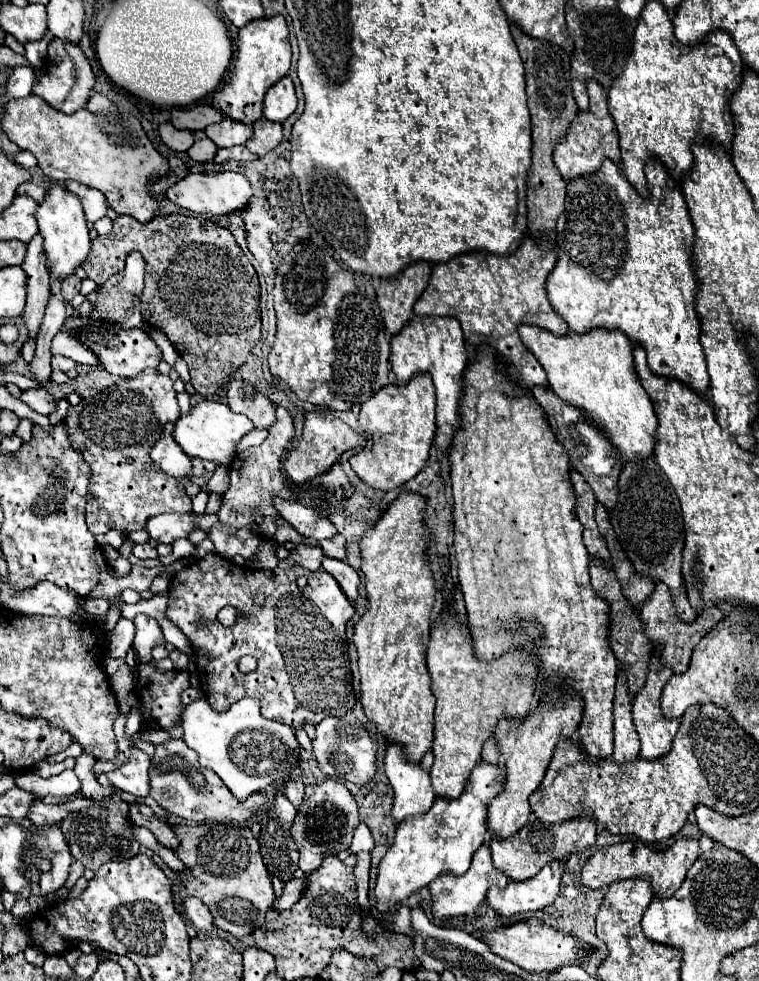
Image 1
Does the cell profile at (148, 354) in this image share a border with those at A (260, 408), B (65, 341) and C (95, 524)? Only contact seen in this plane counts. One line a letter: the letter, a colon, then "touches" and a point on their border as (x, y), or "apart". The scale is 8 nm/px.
A: apart
B: touches (84, 343)
C: touches (139, 372)

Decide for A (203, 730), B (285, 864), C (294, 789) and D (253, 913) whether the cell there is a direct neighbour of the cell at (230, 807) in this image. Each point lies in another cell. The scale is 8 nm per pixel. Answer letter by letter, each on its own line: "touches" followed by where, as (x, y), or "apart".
A: touches (216, 773)
B: touches (265, 810)
C: apart
D: touches (223, 823)

